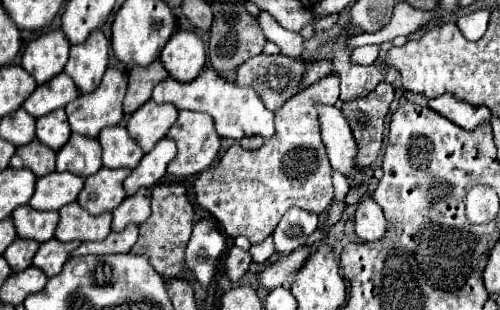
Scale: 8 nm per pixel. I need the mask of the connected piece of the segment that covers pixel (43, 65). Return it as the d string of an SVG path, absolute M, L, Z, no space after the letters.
M61 30L41 34L23 52L21 66L35 78L37 84L45 84L57 76L69 58L69 42Z

